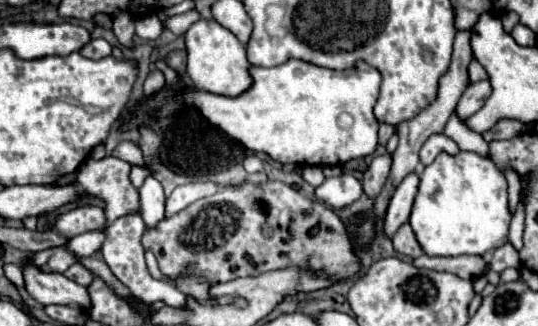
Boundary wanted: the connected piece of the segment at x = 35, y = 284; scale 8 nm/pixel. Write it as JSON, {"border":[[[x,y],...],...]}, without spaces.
{"border":[[[31,257],[23,259],[23,279],[27,293],[41,305],[69,305],[75,309],[89,309],[91,301],[87,289],[67,279],[63,273],[43,273],[31,265]]]}

